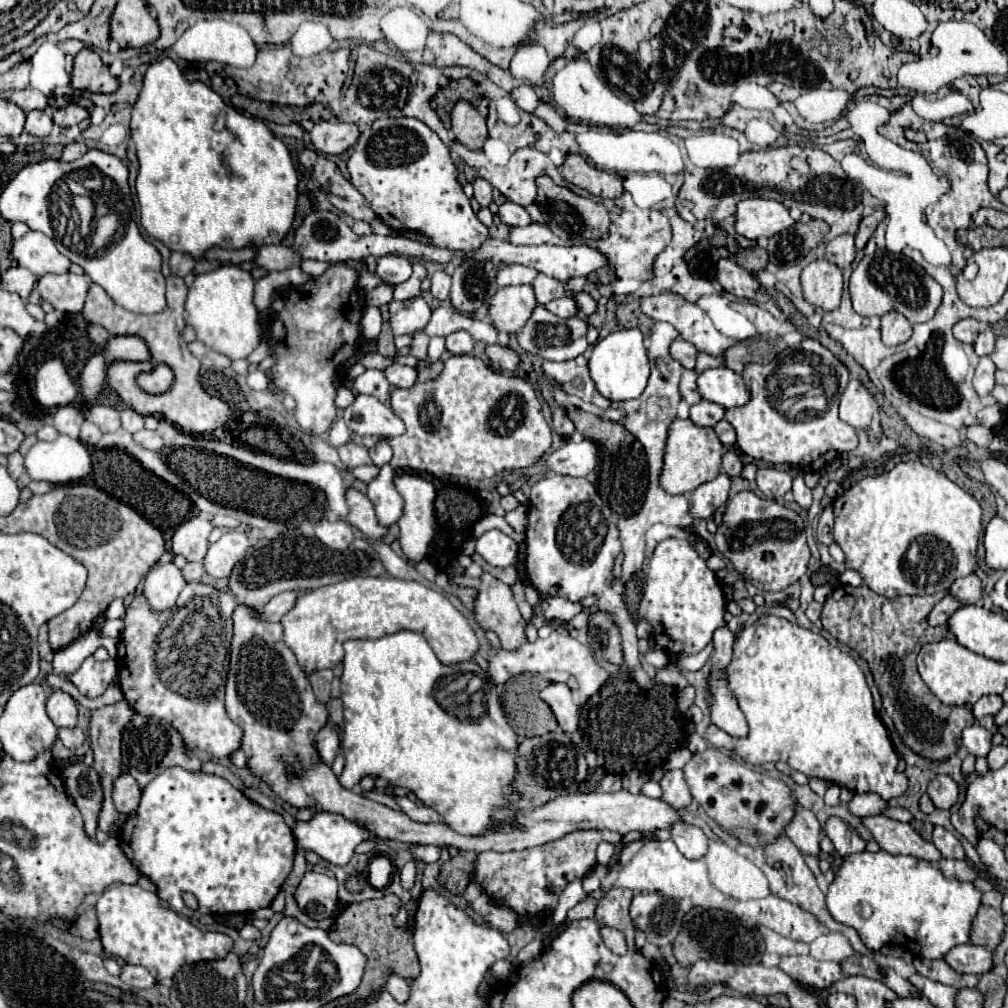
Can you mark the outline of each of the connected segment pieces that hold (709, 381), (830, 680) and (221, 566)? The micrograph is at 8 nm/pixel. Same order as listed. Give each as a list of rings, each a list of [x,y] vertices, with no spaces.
[[[725,366],[709,368],[703,374],[699,374],[697,386],[705,400],[715,402],[725,410],[745,406],[749,402],[749,390],[743,382],[743,376]]]
[[[761,616],[757,624],[745,626],[733,644],[733,660],[727,666],[729,688],[739,700],[749,724],[747,738],[731,738],[723,730],[709,726],[707,740],[717,748],[727,748],[735,752],[749,766],[759,766],[763,762],[787,762],[793,770],[803,772],[807,778],[821,778],[851,790],[853,794],[873,792],[885,802],[899,798],[909,788],[905,772],[897,770],[899,756],[889,742],[889,732],[875,712],[873,696],[867,686],[865,674],[857,662],[831,646],[821,634],[801,628],[789,620],[777,616]]]
[[[227,532],[221,536],[219,542],[211,544],[205,556],[205,570],[213,578],[229,578],[233,572],[233,566],[245,558],[249,546],[253,542],[243,532]]]

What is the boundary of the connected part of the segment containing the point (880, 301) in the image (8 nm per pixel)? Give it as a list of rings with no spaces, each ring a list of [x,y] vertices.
[[[877,250],[873,256],[865,256],[851,274],[849,292],[853,300],[853,310],[861,316],[883,316],[889,310],[901,312],[911,324],[927,322],[933,318],[941,302],[941,286],[925,274],[925,270],[903,254],[893,254],[889,258],[887,250]]]

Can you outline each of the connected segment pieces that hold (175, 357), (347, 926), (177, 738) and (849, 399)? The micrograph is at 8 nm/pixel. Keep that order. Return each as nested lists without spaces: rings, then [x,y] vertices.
[[[169,276],[167,278],[167,308],[159,314],[135,314],[129,312],[121,306],[117,306],[107,292],[97,286],[91,284],[85,308],[83,308],[83,316],[87,322],[91,324],[101,324],[103,328],[109,330],[109,334],[131,334],[131,336],[139,336],[147,342],[151,358],[157,362],[167,364],[173,372],[175,372],[175,380],[173,386],[163,392],[163,394],[149,394],[145,390],[141,390],[137,386],[135,380],[135,372],[131,372],[131,362],[113,362],[107,368],[107,378],[109,378],[109,386],[121,396],[121,400],[137,410],[139,414],[161,414],[165,416],[169,422],[173,422],[175,426],[179,426],[183,432],[195,432],[195,434],[203,434],[203,432],[211,432],[215,428],[224,427],[227,420],[231,416],[231,410],[226,402],[210,396],[199,384],[199,368],[201,362],[187,350],[185,342],[183,342],[183,330],[185,330],[185,318],[183,318],[183,304],[187,298],[187,286],[183,282],[183,278],[177,276]]]
[[[391,894],[381,900],[365,900],[365,902],[349,904],[347,910],[337,918],[333,940],[353,944],[367,956],[367,966],[365,966],[365,976],[361,986],[351,996],[345,996],[345,998],[359,1000],[369,996],[377,988],[385,986],[385,980],[391,972],[397,972],[403,978],[415,978],[419,974],[419,960],[413,950],[413,936],[407,930],[403,932],[401,928],[395,928],[393,924],[395,914],[397,914],[397,896]]]
[[[135,712],[133,718],[127,722],[127,726],[123,728],[121,736],[123,736],[121,738],[121,764],[137,780],[139,788],[143,788],[157,774],[161,774],[167,768],[173,768],[173,766],[181,766],[191,772],[201,770],[199,758],[185,746],[181,734],[177,730],[173,730],[173,726],[169,726],[169,722],[161,722],[159,718],[153,718],[153,716],[147,718],[147,716],[141,716]]]
[[[851,380],[845,388],[845,392],[841,394],[841,404],[839,404],[839,418],[847,424],[851,424],[853,428],[861,430],[867,428],[873,420],[873,414],[877,412],[877,402],[871,396],[871,392],[859,382],[859,380]]]

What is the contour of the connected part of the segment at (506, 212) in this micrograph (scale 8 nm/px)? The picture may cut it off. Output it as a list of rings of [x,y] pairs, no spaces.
[[[509,200],[499,206],[499,218],[507,226],[527,226],[531,222],[527,210],[515,202],[509,202]]]

